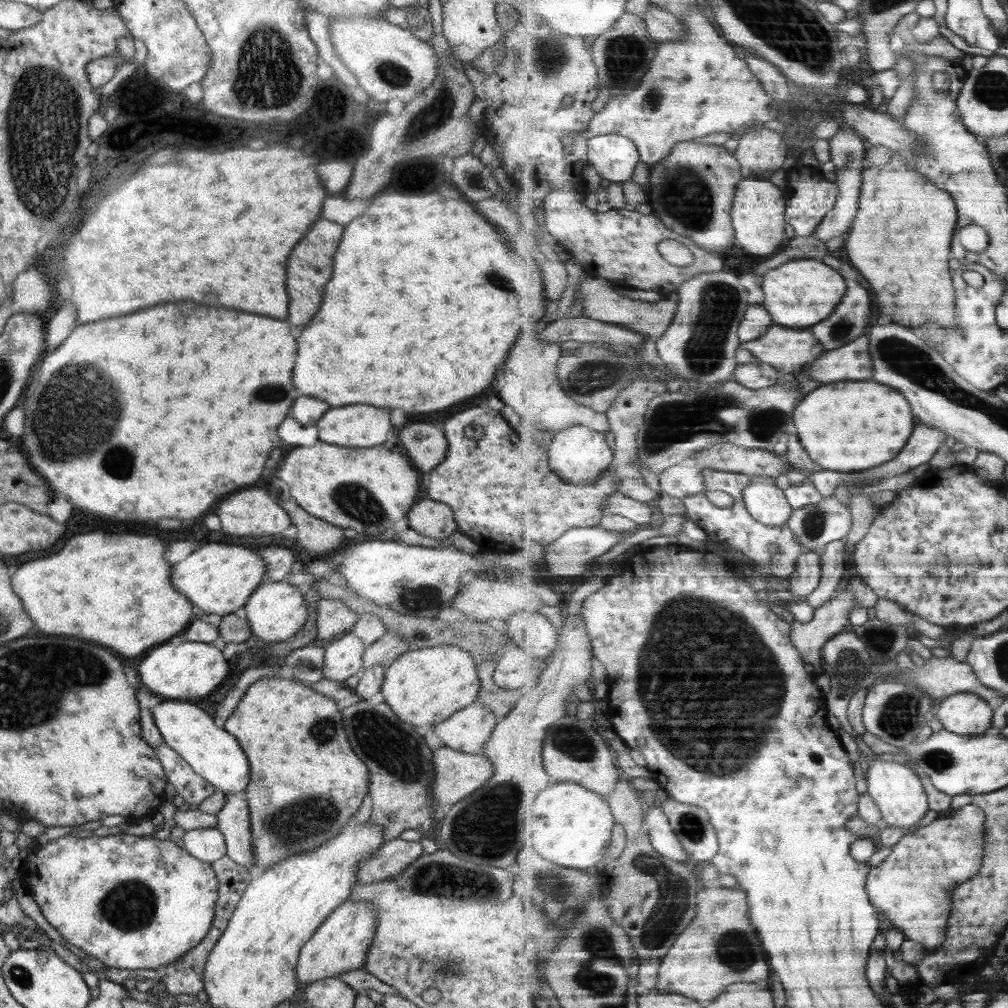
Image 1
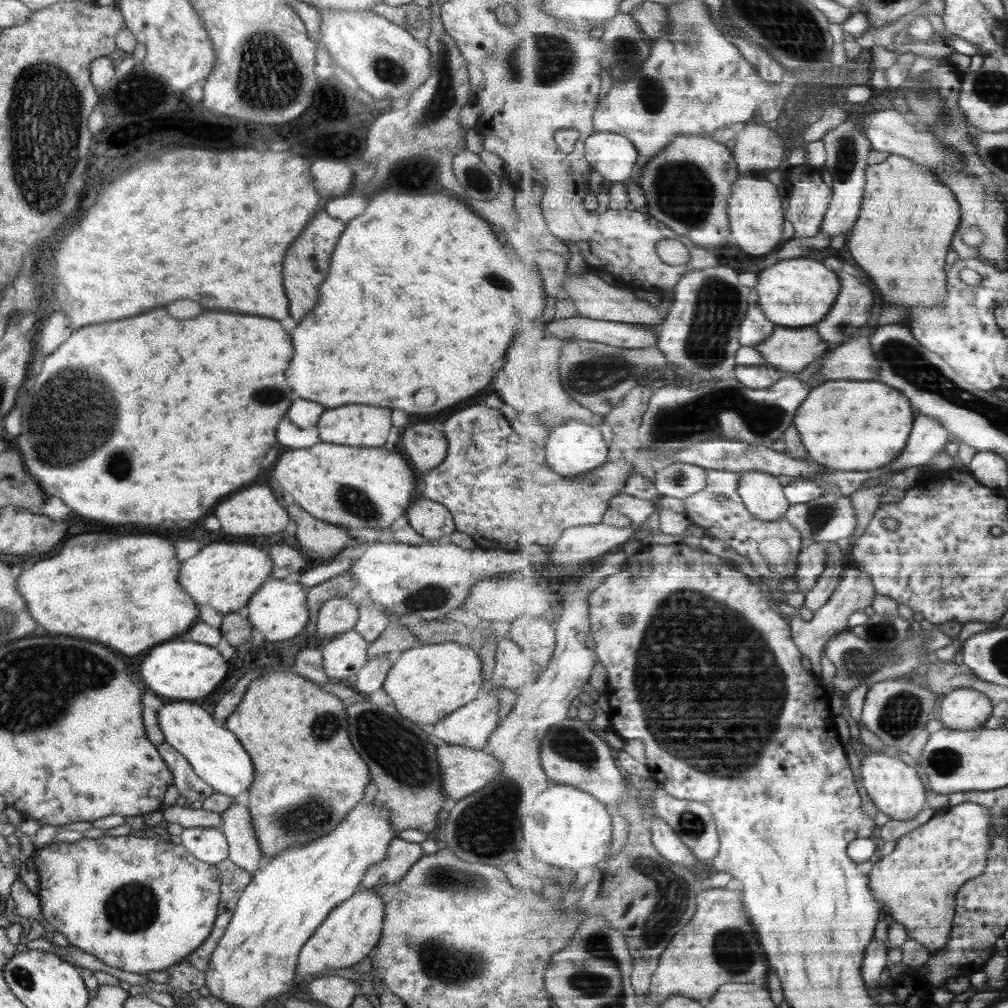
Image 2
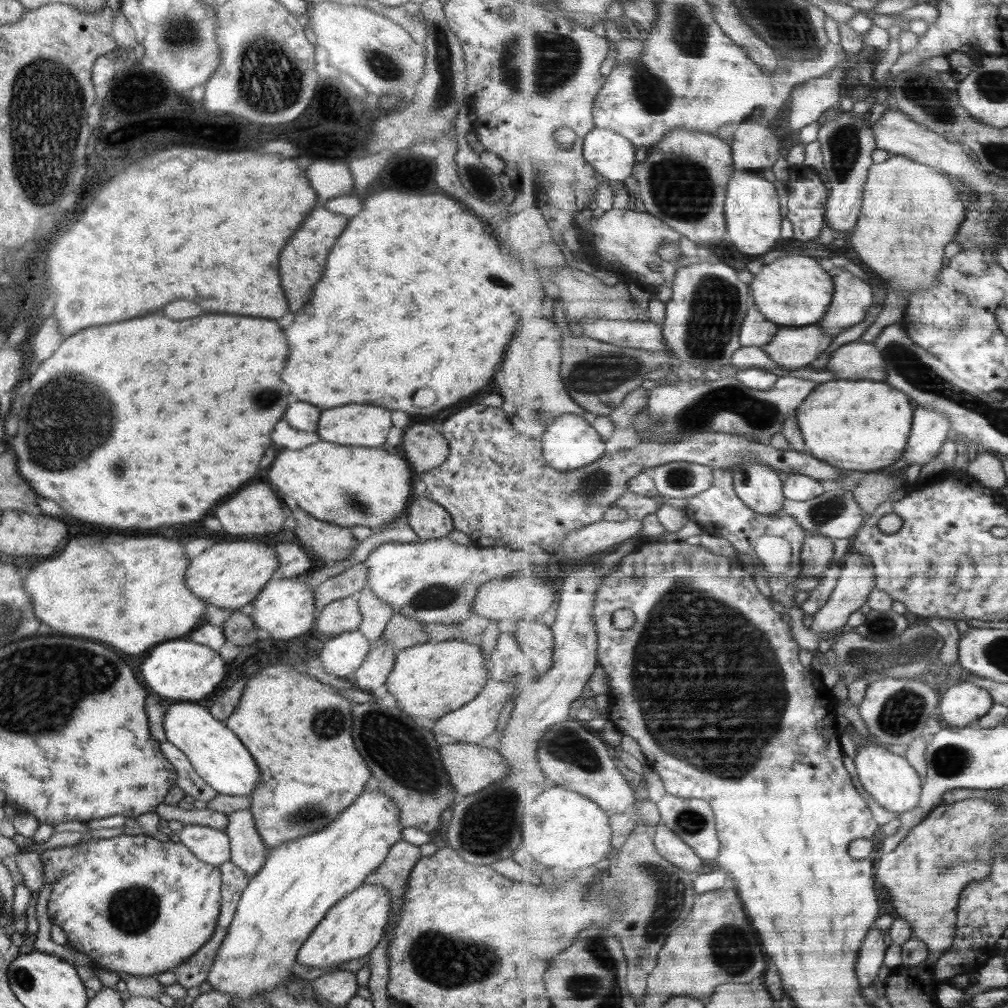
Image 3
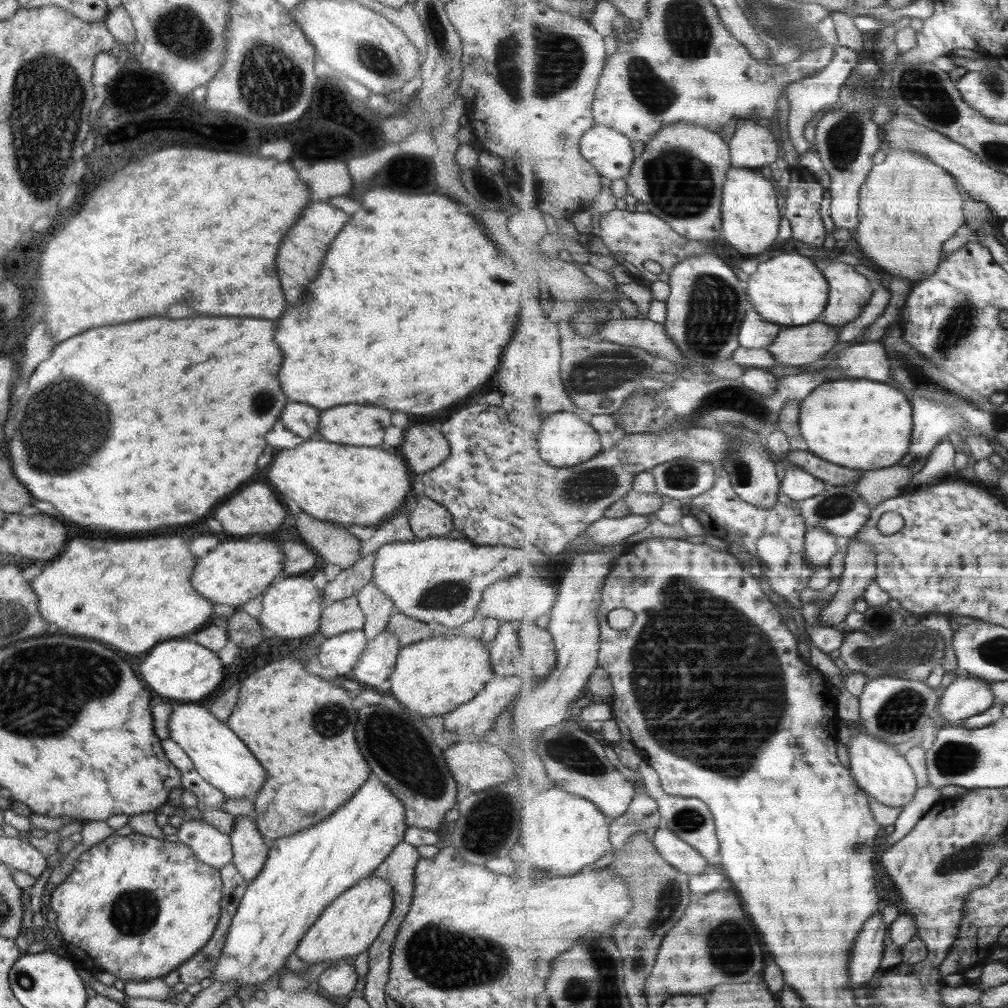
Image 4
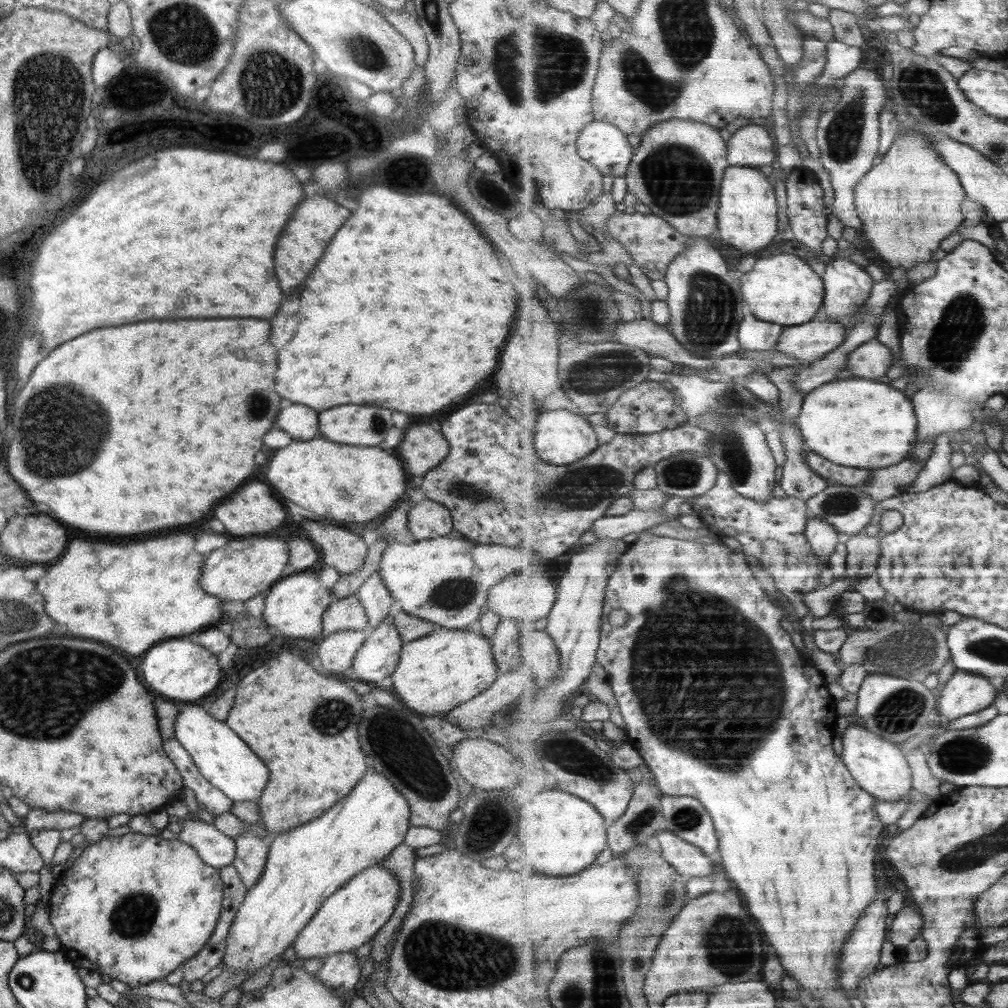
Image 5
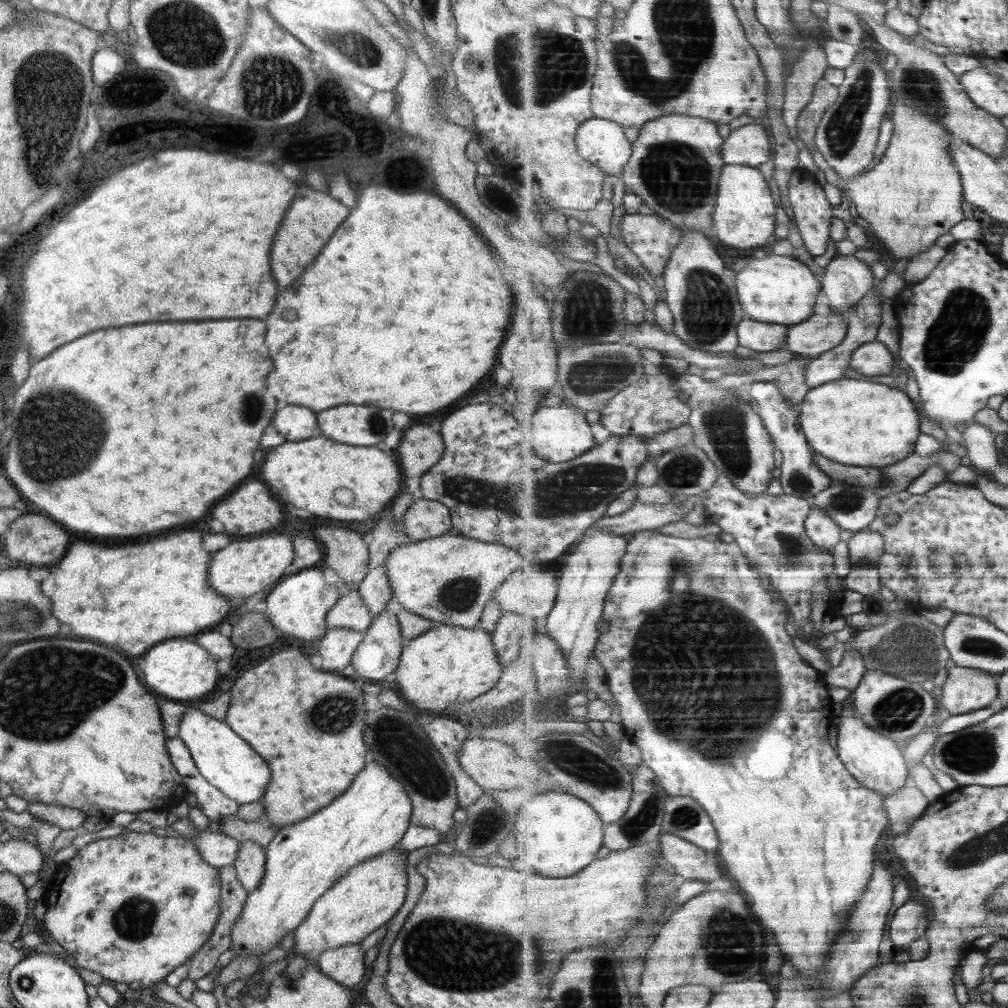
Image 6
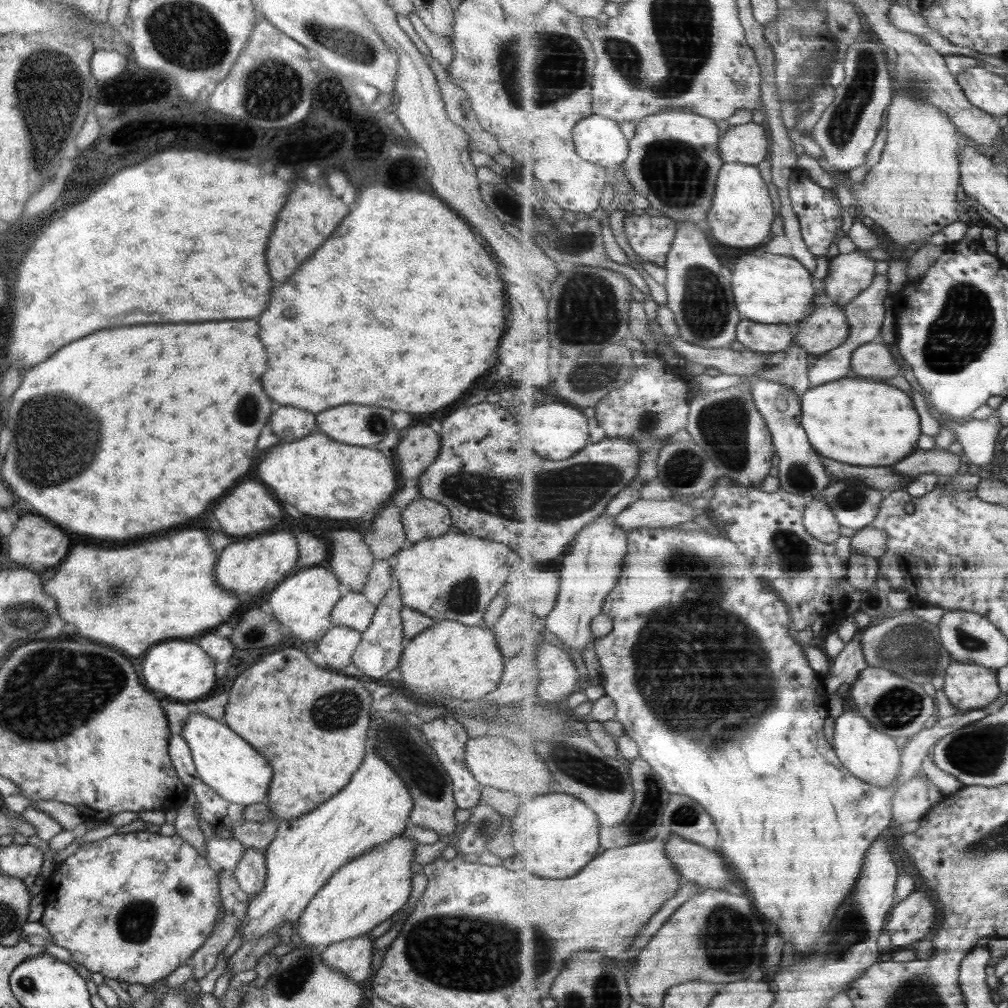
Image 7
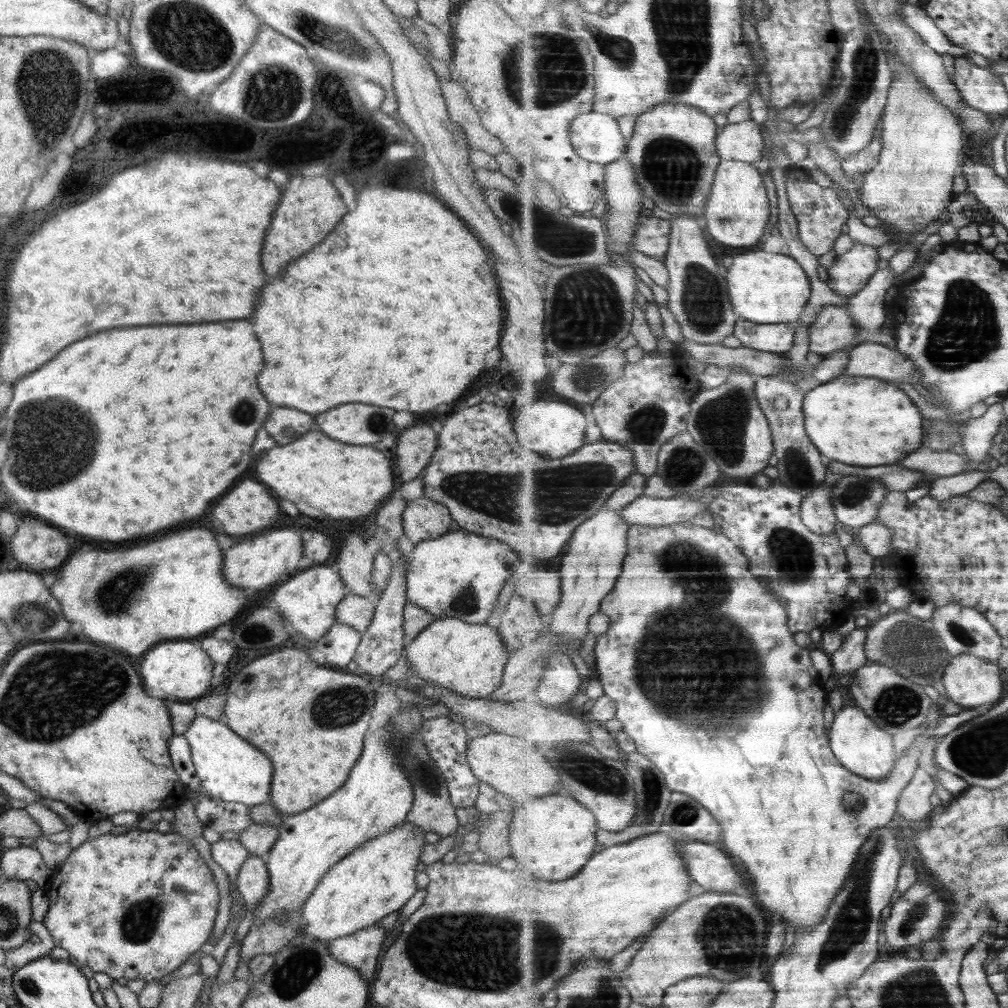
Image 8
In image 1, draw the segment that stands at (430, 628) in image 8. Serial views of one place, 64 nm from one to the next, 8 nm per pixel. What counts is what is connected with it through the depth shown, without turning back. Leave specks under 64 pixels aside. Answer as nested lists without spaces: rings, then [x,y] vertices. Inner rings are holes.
[[[440,645],[433,648],[420,648],[414,651],[407,651],[398,659],[390,662],[384,673],[384,680],[381,688],[385,704],[392,709],[400,720],[417,726],[435,727],[444,722],[456,711],[468,707],[475,702],[480,690],[480,681],[477,675],[478,666],[476,660],[468,651],[451,645]]]

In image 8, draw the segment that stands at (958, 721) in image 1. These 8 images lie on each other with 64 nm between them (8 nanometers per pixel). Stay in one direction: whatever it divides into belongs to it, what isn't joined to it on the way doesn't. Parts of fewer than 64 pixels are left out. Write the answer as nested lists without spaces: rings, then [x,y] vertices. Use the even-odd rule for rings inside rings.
[[[976,655],[951,657],[943,678],[947,694],[962,707],[998,704],[1004,696],[1004,674],[996,663]]]

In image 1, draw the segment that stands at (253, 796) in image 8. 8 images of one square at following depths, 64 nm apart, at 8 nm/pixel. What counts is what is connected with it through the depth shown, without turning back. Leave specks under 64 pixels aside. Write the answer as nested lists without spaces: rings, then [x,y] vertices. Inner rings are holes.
[[[162,702],[151,708],[156,728],[161,732],[164,743],[173,748],[192,768],[203,776],[218,791],[243,795],[250,780],[250,764],[240,744],[232,734],[214,724],[210,712],[184,702]]]

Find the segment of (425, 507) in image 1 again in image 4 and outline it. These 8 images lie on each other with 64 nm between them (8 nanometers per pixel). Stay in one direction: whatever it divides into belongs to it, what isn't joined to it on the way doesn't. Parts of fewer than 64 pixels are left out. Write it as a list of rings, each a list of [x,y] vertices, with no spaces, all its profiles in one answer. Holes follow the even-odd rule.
[[[428,497],[411,501],[408,505],[409,524],[416,540],[446,537],[453,530],[451,513],[441,504]]]

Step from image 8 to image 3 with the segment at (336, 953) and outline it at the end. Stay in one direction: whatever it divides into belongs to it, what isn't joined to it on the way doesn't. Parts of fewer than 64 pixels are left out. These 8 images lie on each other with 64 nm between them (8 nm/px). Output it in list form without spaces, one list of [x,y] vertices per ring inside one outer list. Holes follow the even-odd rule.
[[[339,967],[339,971],[325,970],[308,977],[314,994],[334,1006],[346,1006],[359,987],[356,974]]]

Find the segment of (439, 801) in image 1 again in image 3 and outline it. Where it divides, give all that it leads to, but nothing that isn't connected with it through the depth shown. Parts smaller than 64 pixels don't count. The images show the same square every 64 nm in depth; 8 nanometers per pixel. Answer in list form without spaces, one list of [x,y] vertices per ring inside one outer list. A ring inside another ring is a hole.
[[[448,741],[446,744],[439,745],[439,753],[453,790],[464,796],[486,788],[510,772],[508,761],[495,749],[491,742],[478,745]]]

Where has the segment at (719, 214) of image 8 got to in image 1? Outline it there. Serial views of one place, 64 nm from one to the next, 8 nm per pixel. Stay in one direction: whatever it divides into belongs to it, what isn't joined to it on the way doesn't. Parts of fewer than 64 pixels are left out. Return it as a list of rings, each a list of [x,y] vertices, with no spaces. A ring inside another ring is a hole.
[[[745,179],[739,185],[735,200],[736,206],[732,209],[732,216],[736,229],[736,242],[754,254],[762,256],[777,254],[778,248],[784,244],[786,238],[784,216],[789,206],[789,202],[784,200],[782,190],[769,179]]]

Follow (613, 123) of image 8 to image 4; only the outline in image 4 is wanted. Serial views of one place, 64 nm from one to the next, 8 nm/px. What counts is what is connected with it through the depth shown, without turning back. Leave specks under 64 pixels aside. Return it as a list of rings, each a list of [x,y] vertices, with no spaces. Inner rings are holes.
[[[597,123],[582,138],[582,154],[608,179],[628,180],[636,163],[631,137],[612,126]]]

